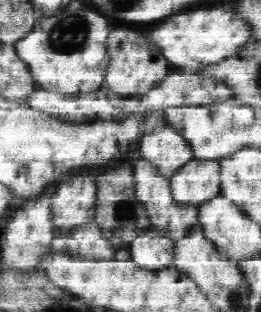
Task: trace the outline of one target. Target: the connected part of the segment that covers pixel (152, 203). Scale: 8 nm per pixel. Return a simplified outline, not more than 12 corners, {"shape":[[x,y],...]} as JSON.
{"shape":[[145,156],[134,162],[151,225],[182,238],[200,204],[174,199],[171,179]]}

